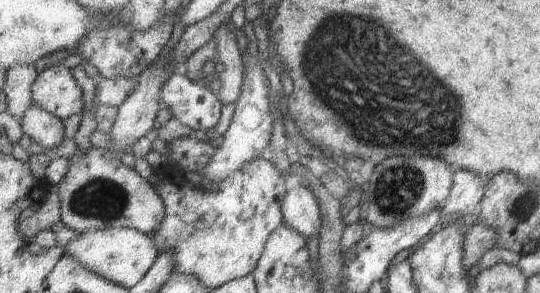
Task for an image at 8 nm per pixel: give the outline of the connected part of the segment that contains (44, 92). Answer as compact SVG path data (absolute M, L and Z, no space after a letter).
M64 66L51 67L41 72L32 88L35 105L65 121L77 113L84 116L84 91L72 71Z

